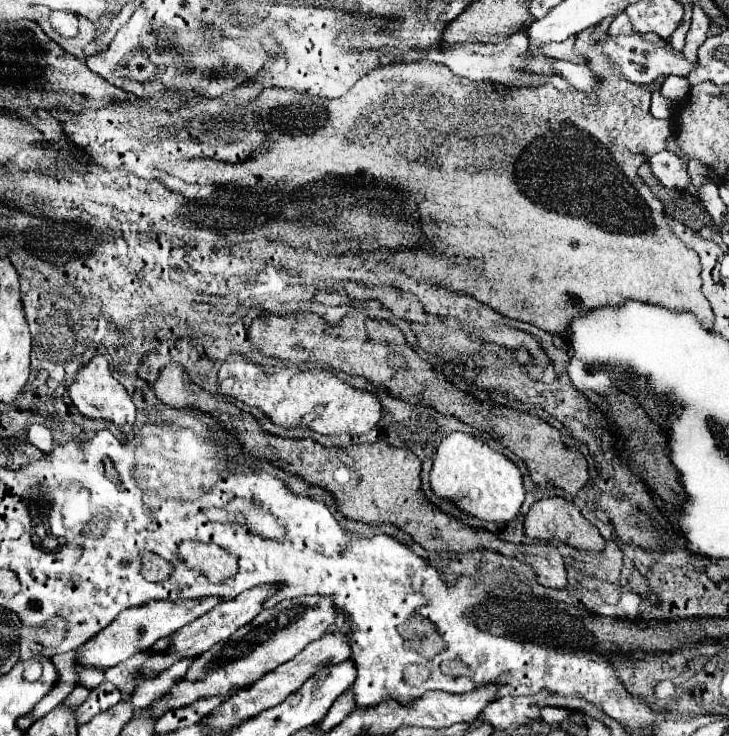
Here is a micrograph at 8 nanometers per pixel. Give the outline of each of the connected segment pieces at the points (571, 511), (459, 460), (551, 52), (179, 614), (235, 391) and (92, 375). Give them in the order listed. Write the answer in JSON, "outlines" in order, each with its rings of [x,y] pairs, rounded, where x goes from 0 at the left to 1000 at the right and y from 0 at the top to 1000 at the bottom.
{"outlines":[[[[750,675],[739,678],[728,686],[726,697],[720,700],[720,724],[734,732],[767,732],[778,740],[786,740],[791,746],[808,746],[808,749],[827,749],[830,732],[824,730],[822,719],[811,713],[791,692],[786,681],[778,681],[775,675]]],[[[632,586],[613,591],[602,602],[591,637],[591,664],[602,675],[624,681],[638,697],[682,711],[701,708],[720,681],[717,643],[709,629],[671,607],[663,596]]],[[[781,50],[778,56],[772,58],[753,58],[748,61],[748,69],[745,69],[750,77],[759,77],[759,80],[778,80],[778,83],[786,83],[786,86],[800,86],[802,80],[789,75],[786,69],[786,50]]],[[[284,811],[284,814],[246,814],[246,817],[204,817],[196,819],[193,825],[177,825],[166,830],[166,836],[160,836],[150,852],[144,852],[128,868],[122,868],[117,876],[108,879],[108,904],[133,909],[155,906],[185,890],[188,885],[210,879],[215,868],[237,863],[240,857],[265,846],[267,841],[281,836],[289,825],[298,825],[306,817],[309,814],[303,811]]],[[[325,480],[306,490],[298,518],[300,534],[317,537],[344,553],[355,553],[385,580],[418,577],[438,588],[495,591],[512,583],[523,569],[523,542],[517,542],[514,534],[490,529],[449,501],[410,504],[388,499],[383,507],[366,507],[361,504],[361,496]]],[[[133,480],[103,512],[103,518],[95,526],[95,537],[103,548],[103,553],[111,558],[111,564],[117,567],[128,567],[128,569],[144,569],[144,572],[155,572],[158,577],[163,577],[171,588],[177,588],[185,577],[185,550],[177,539],[177,534],[171,531],[171,526],[152,510],[150,493],[147,488]]]]}

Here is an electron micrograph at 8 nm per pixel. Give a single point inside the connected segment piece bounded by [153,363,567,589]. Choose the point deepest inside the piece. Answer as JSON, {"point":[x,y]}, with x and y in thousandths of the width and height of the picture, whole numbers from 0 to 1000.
{"point":[517,656]}

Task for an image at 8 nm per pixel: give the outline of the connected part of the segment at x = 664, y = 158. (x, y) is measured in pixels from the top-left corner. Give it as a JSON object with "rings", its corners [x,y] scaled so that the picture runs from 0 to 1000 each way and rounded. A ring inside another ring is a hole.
{"rings":[[[907,205],[890,216],[896,238],[915,254],[915,257],[940,257],[945,238],[942,227],[937,219],[920,208],[920,205]]]}

